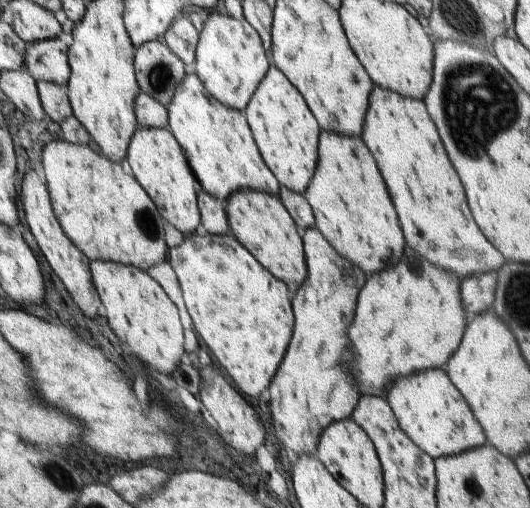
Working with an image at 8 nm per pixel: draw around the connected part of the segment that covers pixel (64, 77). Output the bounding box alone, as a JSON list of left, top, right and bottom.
[24,39,69,85]

